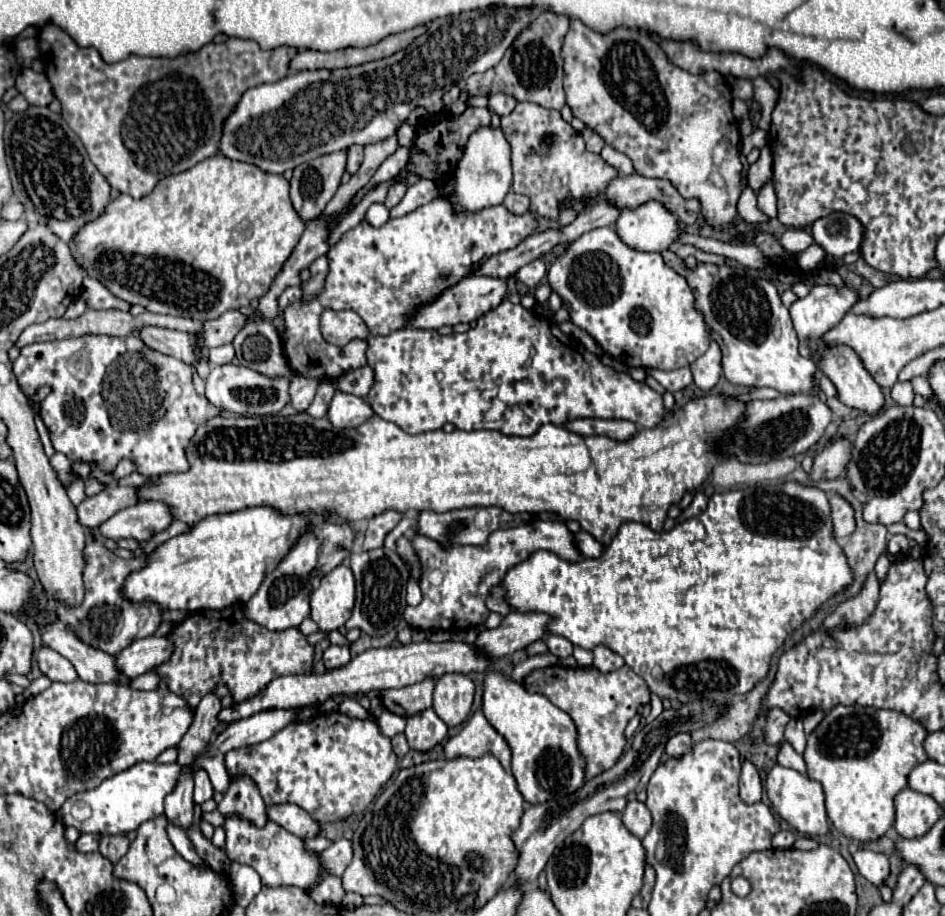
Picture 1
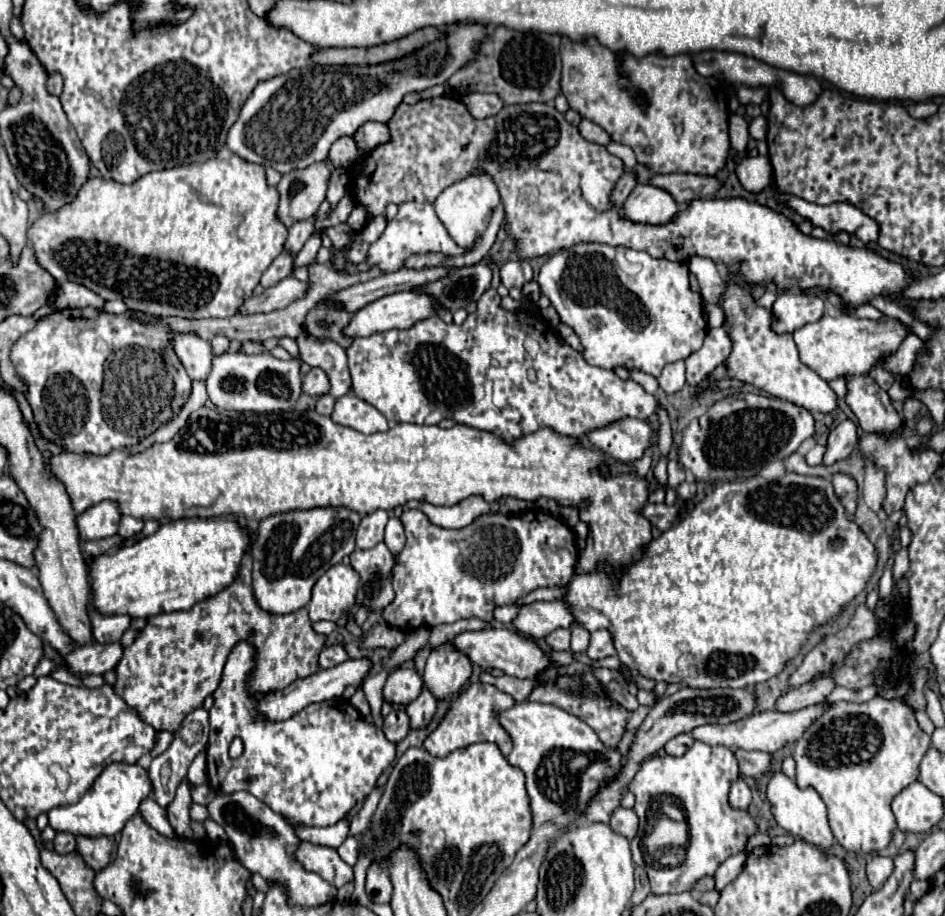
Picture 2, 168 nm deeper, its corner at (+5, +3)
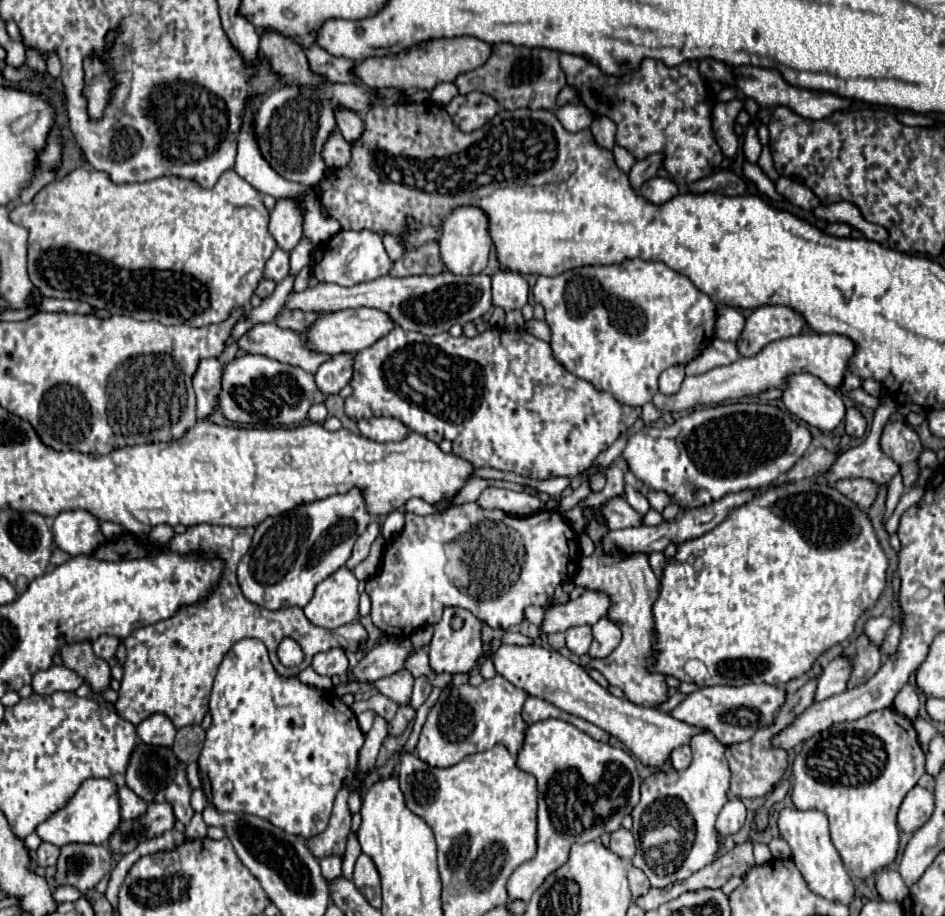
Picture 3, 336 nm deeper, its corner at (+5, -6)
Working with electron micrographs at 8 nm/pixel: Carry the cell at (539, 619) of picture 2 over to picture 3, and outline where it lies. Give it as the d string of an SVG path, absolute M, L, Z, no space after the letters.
M586 590L580 598L570 600L564 606L554 606L548 610L542 630L546 634L564 632L568 626L582 626L582 624L596 624L602 616L608 614L612 600L602 590Z

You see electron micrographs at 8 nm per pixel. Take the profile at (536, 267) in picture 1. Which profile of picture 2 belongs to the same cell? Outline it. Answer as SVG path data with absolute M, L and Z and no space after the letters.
M508 261L500 267L500 279L504 287L522 287L526 281L530 281L534 277L534 271L530 267L528 261Z

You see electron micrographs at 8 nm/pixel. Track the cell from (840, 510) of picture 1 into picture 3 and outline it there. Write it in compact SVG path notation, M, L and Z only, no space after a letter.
M850 478L850 480L836 482L836 488L844 496L852 498L852 502L856 502L862 510L868 510L874 504L880 486L872 480L866 480L866 478Z

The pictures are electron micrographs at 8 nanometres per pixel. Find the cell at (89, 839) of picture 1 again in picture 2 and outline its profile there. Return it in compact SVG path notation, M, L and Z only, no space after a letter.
M58 833L54 839L54 851L60 855L76 851L76 837L72 833Z

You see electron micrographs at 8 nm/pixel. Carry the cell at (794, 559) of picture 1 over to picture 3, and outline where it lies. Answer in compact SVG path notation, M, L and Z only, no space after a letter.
M804 480L804 482L792 482L786 486L770 488L762 496L756 496L752 502L744 504L742 508L732 510L730 516L720 526L710 530L708 534L688 540L684 544L678 544L676 556L666 562L664 574L660 578L660 586L662 586L660 598L654 604L658 662L654 662L650 666L650 670L662 672L666 676L676 676L684 682L686 680L686 674L684 674L686 660L698 658L708 668L708 674L710 674L708 686L716 686L716 684L744 686L748 682L754 682L754 684L766 682L766 684L774 684L774 686L784 686L786 682L804 676L812 668L812 664L816 662L816 658L820 654L824 654L828 648L844 642L854 632L858 618L878 602L882 590L886 588L886 570L888 570L888 558L886 558L882 546L878 546L878 538L876 538L876 532L872 528L868 514L864 510L860 510L844 494L840 494L834 486Z

